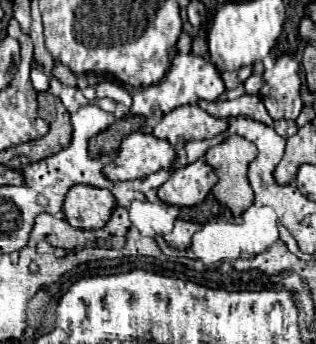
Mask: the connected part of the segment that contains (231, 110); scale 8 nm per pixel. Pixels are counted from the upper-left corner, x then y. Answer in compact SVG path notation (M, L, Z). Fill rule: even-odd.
M243 94L241 98L235 100L227 100L227 102L207 102L207 100L199 100L197 102L199 108L203 108L207 114L215 116L215 118L223 118L223 116L245 116L257 122L263 122L267 126L273 126L273 118L269 116L263 100L259 95Z

